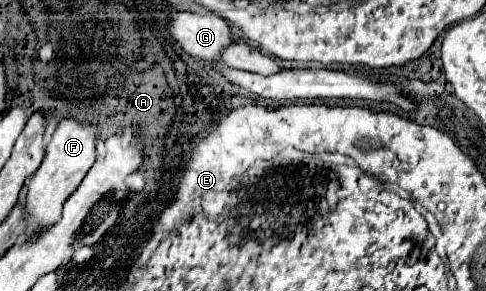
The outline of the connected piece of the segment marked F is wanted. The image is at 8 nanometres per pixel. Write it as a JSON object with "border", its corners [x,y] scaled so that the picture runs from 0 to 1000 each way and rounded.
{"border":[[[134,405],[121,419],[105,488],[97,495],[97,529],[76,591],[64,605],[51,674],[51,722],[60,735],[56,811],[72,790],[105,777],[126,742],[126,708],[138,674],[163,639],[183,577],[195,557],[195,488],[200,488],[200,426],[163,405]]]}

